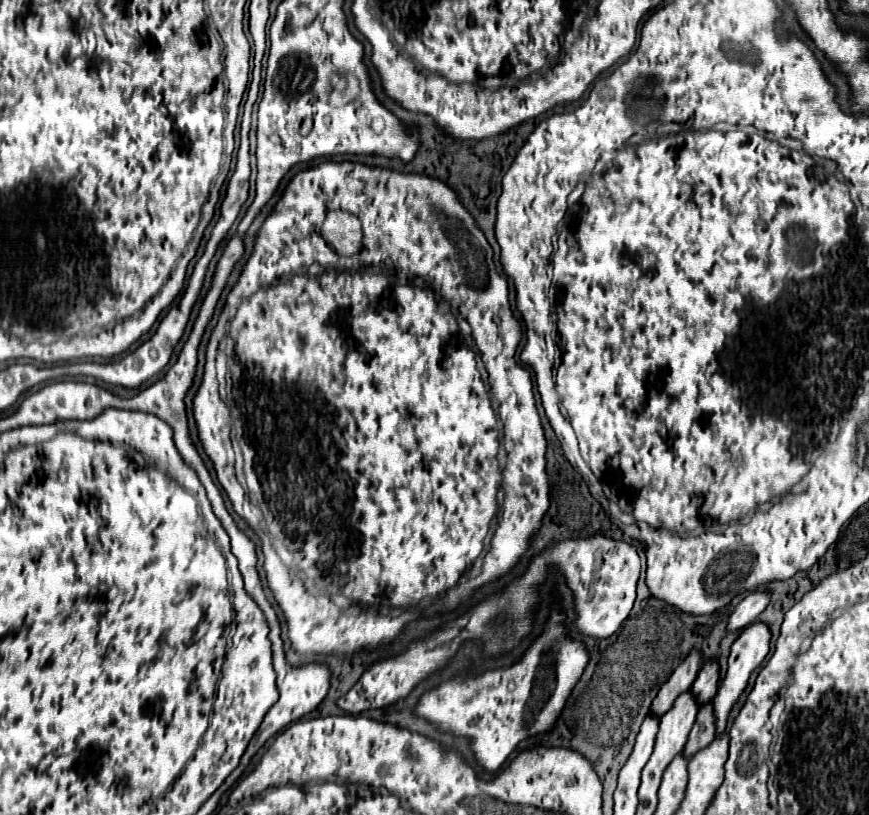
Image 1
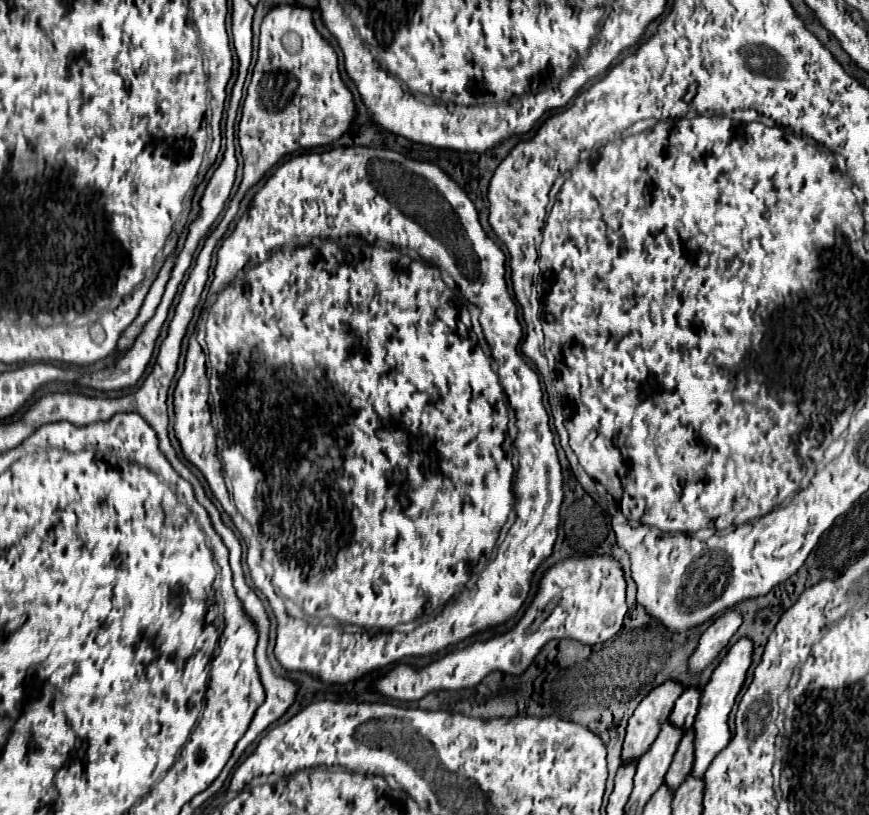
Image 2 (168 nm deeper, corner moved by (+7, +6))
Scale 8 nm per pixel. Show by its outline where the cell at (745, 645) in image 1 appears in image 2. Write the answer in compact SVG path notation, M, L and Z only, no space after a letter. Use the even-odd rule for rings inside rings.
M740 638L730 650L728 654L722 658L720 666L714 670L710 682L704 688L704 694L700 696L700 706L698 706L698 714L696 714L696 722L694 722L694 766L692 766L692 776L694 778L704 778L704 772L708 770L710 762L716 758L716 754L720 750L724 750L730 742L730 728L728 728L728 714L734 706L734 698L740 692L744 678L746 678L746 670L752 662L752 642L748 638Z

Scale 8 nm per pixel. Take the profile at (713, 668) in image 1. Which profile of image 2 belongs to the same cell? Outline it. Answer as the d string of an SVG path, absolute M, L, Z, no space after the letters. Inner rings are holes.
M698 688L684 690L684 694L676 700L676 706L670 714L670 724L680 728L682 732L692 730L694 716L696 716L696 710L698 710L698 700L700 700L700 690Z

